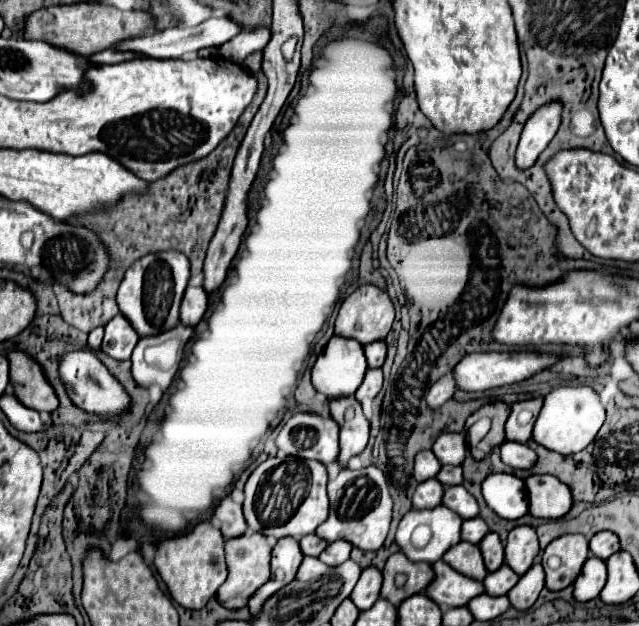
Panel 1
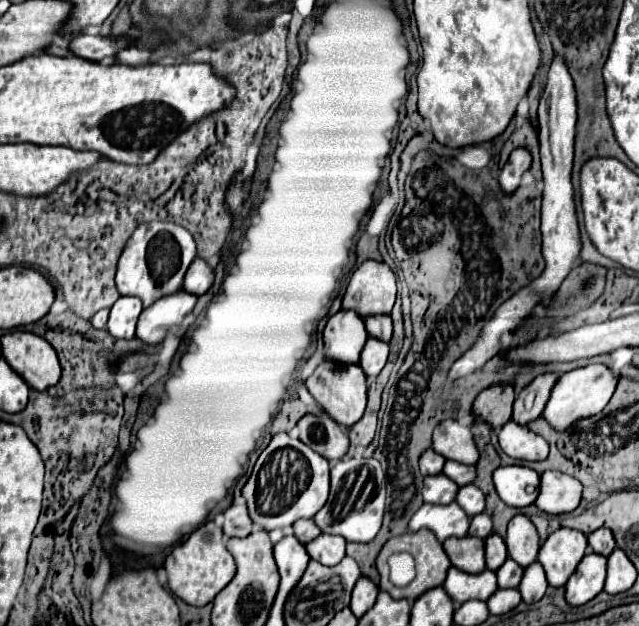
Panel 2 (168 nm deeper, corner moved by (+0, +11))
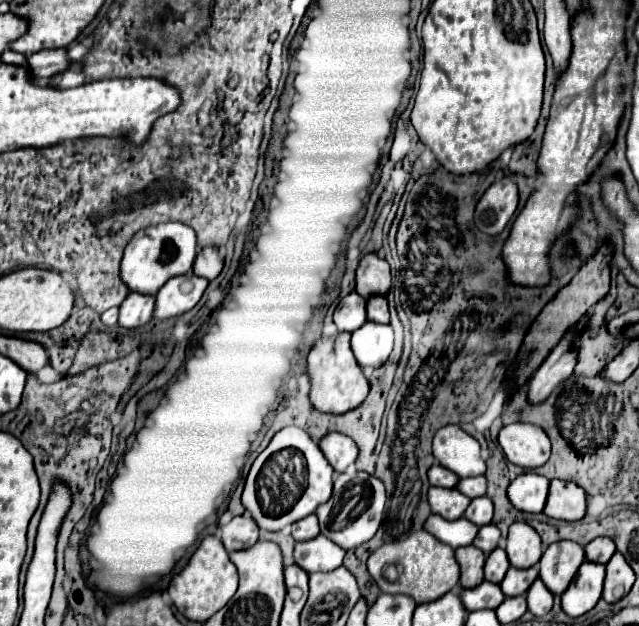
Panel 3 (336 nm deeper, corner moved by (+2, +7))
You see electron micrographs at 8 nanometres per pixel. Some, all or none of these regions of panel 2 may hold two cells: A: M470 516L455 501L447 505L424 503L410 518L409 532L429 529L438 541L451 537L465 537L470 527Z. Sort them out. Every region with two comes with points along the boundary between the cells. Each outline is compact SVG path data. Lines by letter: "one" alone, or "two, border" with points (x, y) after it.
A: one

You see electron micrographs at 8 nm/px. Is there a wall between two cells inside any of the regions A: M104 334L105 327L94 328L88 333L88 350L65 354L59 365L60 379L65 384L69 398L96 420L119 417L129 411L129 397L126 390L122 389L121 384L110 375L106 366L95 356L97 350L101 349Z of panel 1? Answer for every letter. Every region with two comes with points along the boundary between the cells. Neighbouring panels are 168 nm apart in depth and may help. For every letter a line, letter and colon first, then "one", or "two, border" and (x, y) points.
A: one

